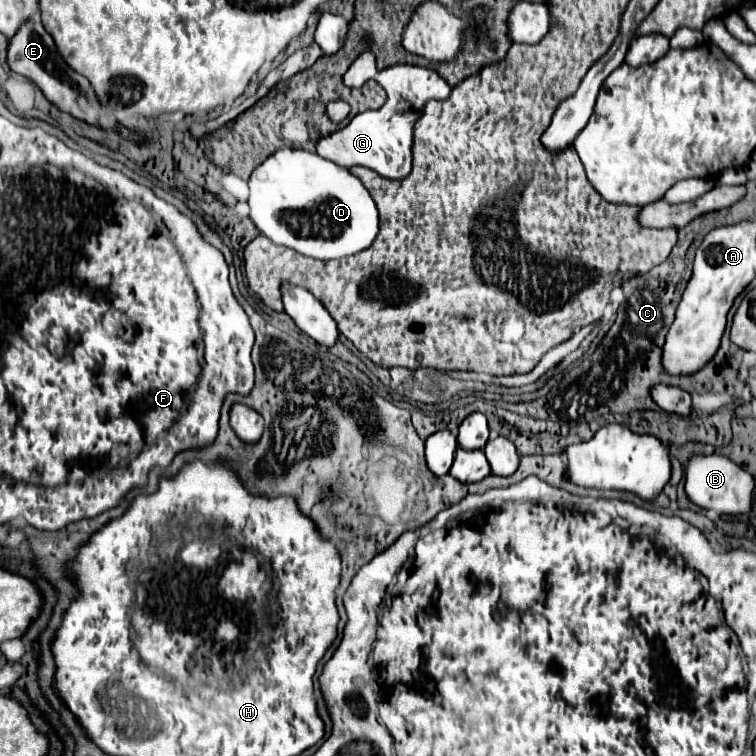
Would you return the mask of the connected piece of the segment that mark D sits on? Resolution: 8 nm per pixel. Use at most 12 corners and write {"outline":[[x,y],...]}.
{"outline":[[280,149],[252,171],[250,219],[322,261],[370,247],[378,211],[348,169]]}

